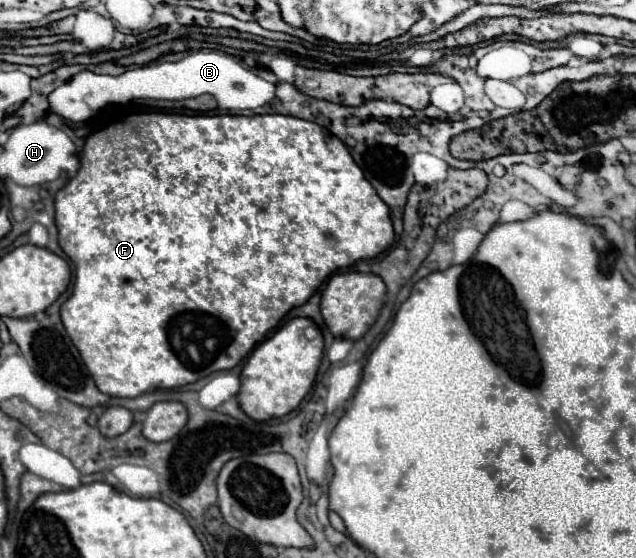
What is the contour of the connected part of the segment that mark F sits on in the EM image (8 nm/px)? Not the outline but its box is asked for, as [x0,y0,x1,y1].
[55,113,395,397]

